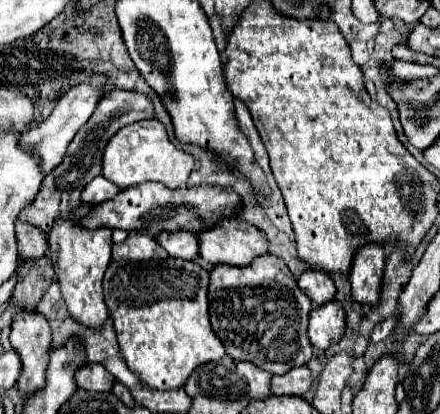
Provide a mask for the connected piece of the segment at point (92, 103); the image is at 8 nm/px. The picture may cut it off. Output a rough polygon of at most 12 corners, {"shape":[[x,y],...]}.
{"shape":[[105,76],[73,86],[19,146],[37,154],[41,174],[61,164],[89,120]]}

